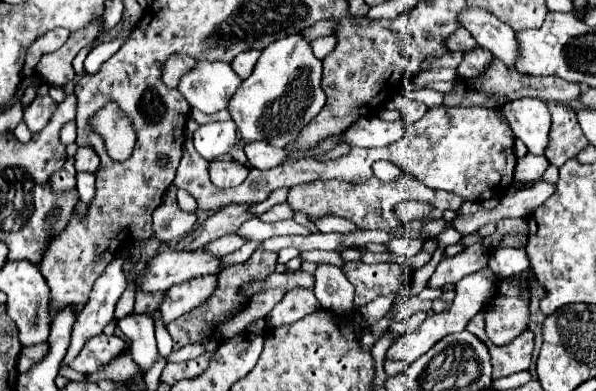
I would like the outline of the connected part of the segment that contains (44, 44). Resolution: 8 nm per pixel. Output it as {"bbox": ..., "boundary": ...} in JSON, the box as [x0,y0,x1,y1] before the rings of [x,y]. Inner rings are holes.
{"bbox":[21,28,69,78],"boundary":[[[55,28],[55,30],[47,32],[45,36],[37,38],[37,40],[29,46],[29,52],[27,52],[27,56],[25,56],[25,64],[23,64],[23,72],[21,72],[21,74],[23,74],[23,78],[33,76],[35,66],[37,66],[37,62],[39,62],[41,54],[57,50],[57,48],[59,48],[67,38],[69,38],[69,32],[67,32],[67,30],[63,30],[63,28]]]}

